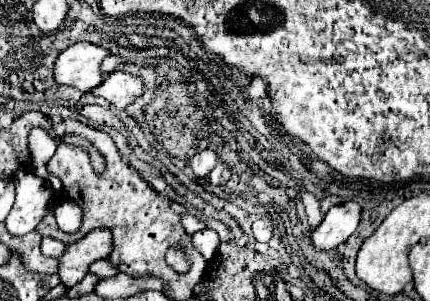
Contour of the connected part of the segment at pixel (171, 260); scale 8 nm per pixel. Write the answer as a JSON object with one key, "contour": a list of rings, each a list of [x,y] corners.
{"contour":[[[168,250],[166,252],[166,262],[168,262],[168,266],[172,266],[172,270],[176,270],[176,272],[188,272],[190,264],[186,261],[186,255],[182,254],[180,250]]]}

